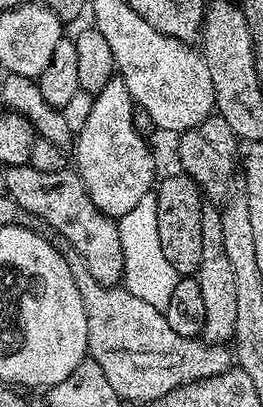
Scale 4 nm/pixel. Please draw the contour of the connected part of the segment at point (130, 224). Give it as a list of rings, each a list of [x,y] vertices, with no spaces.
[[[149,193],[146,197],[142,197],[142,201],[138,201],[138,205],[130,209],[130,213],[119,216],[116,228],[118,237],[122,241],[123,287],[130,293],[134,293],[134,297],[146,301],[146,305],[154,305],[154,309],[163,311],[166,305],[170,305],[174,285],[178,285],[181,275],[174,269],[174,265],[170,265],[170,261],[166,261],[166,253],[162,253],[162,241],[158,241],[158,201],[155,194]]]

